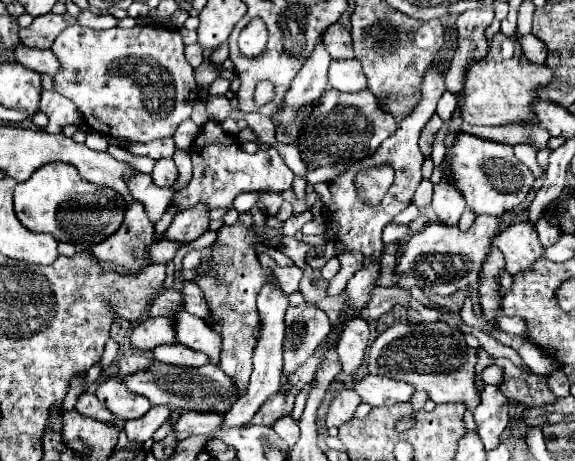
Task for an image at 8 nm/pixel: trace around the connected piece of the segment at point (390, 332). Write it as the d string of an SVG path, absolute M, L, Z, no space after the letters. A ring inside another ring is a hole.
M400 321L380 333L370 345L366 369L370 375L406 381L416 391L426 391L434 403L464 403L474 411L478 405L478 391L474 389L476 359L476 351L466 345L464 335L446 323L410 325Z

